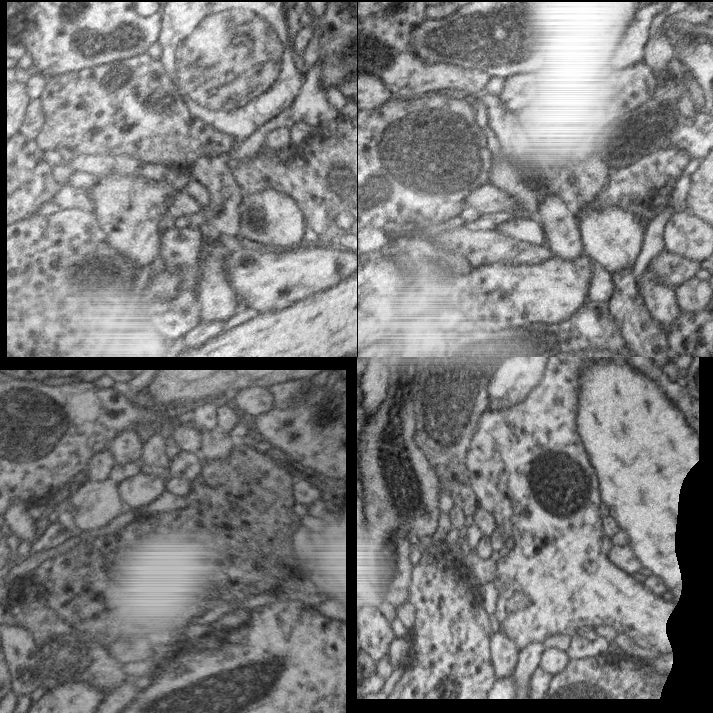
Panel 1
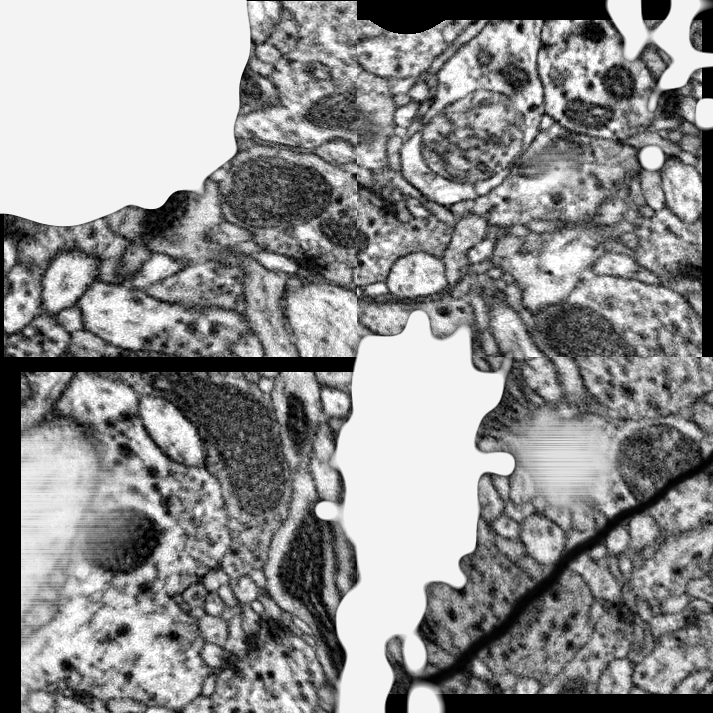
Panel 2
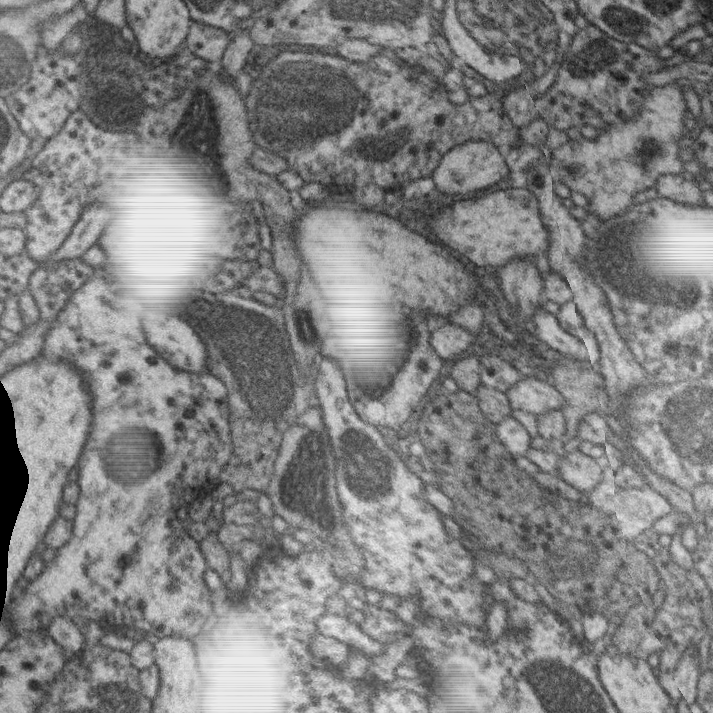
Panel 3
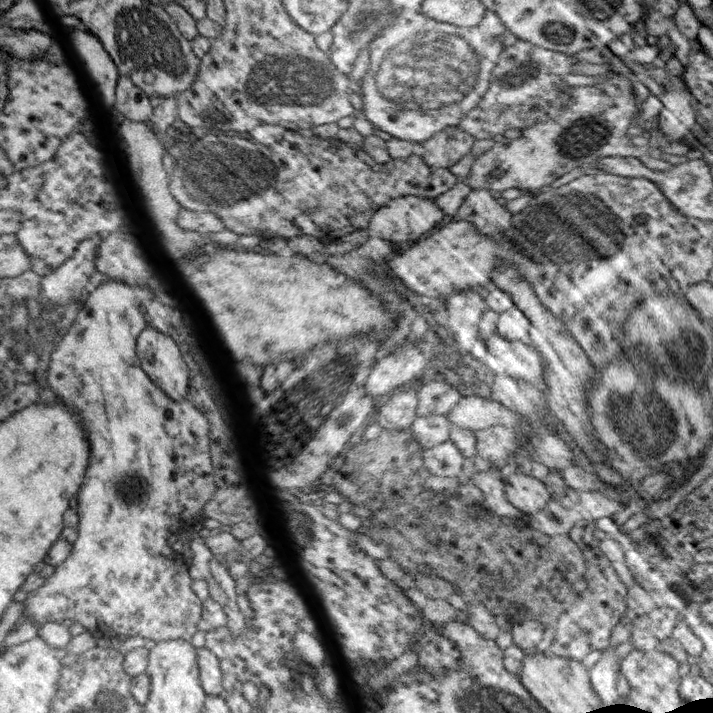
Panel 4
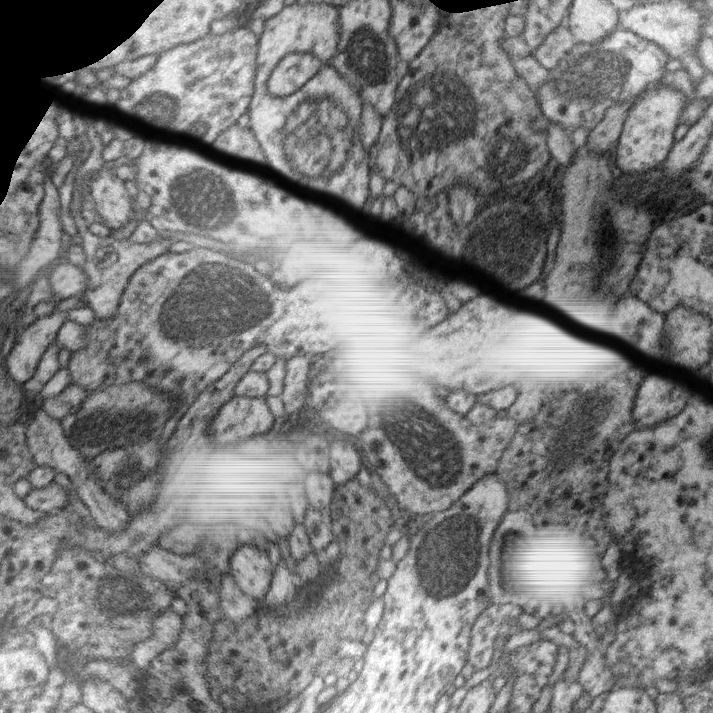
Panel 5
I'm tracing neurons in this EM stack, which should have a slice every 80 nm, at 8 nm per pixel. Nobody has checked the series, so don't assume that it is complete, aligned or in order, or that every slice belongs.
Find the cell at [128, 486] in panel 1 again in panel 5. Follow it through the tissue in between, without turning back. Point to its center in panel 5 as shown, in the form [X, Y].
[253, 572]

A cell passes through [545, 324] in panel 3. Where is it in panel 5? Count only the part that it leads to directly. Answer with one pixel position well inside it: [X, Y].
[238, 419]

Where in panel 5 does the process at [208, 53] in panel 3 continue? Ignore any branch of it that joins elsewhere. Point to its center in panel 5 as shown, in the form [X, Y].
[601, 139]

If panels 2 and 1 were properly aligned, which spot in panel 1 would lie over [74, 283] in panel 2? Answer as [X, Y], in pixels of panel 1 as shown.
[607, 254]

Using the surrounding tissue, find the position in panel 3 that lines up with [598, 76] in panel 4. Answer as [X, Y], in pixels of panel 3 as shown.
[658, 75]

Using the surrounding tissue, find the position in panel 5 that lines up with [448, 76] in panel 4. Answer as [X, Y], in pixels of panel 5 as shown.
[303, 146]

